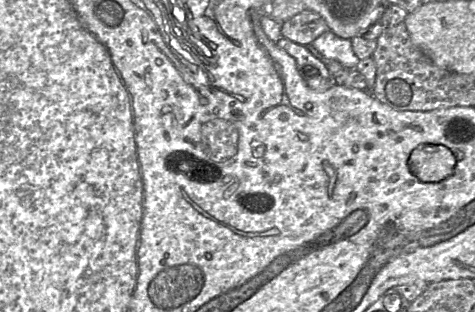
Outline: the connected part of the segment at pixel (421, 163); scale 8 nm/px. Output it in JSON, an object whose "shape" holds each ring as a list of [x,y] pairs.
{"shape":[[[423,145],[410,154],[411,172],[422,182],[439,182],[448,177],[454,169],[455,158],[443,145]]]}

